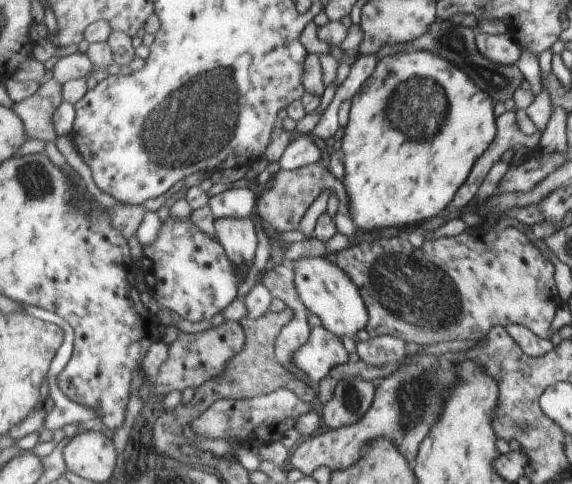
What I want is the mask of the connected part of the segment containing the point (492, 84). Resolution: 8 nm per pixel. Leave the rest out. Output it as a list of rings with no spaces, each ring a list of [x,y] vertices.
[[[439,20],[429,28],[428,32],[418,37],[413,45],[418,50],[427,50],[451,60],[474,81],[474,84],[492,96],[494,102],[504,102],[508,98],[513,98],[516,89],[524,86],[522,82],[525,82],[525,76],[515,64],[506,66],[488,60],[478,50],[475,34],[470,27],[456,25],[449,20]]]

